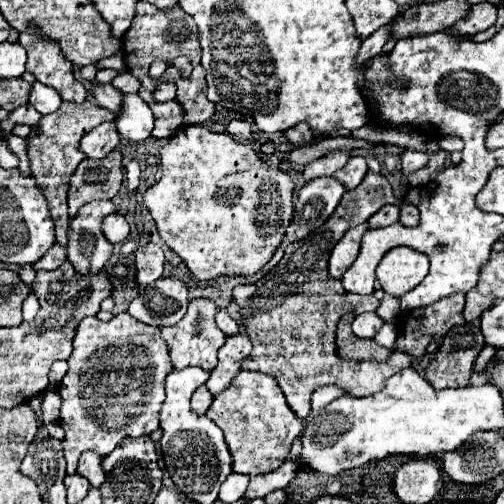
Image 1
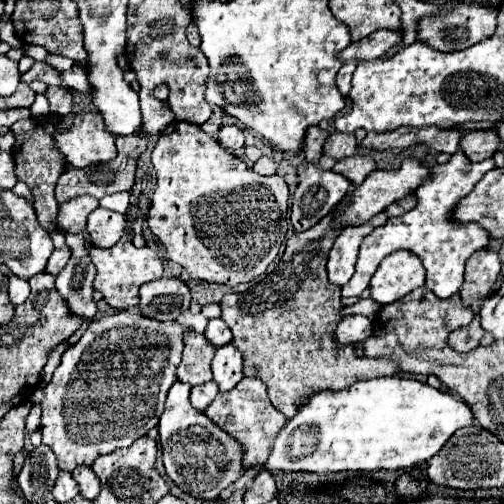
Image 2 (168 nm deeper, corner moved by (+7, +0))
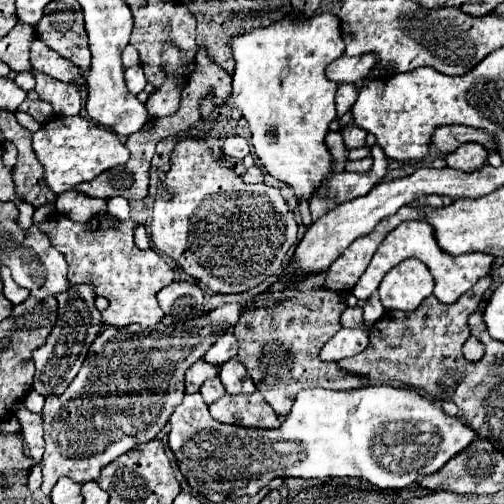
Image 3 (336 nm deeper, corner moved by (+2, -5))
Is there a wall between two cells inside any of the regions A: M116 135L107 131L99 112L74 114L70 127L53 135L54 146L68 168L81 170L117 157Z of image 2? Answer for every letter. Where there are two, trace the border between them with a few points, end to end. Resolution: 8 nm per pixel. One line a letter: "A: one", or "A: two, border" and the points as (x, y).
A: one

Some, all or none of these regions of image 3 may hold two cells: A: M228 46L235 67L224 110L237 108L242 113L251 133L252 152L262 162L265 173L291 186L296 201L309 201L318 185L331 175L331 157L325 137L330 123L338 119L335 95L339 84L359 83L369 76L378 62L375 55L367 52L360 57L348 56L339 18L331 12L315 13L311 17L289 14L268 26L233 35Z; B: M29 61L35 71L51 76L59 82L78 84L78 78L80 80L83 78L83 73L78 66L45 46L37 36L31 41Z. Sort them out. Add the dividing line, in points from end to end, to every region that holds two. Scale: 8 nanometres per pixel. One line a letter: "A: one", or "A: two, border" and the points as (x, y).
A: two, border (345, 54), (337, 57), (325, 69), (325, 75), (339, 83)
B: one

